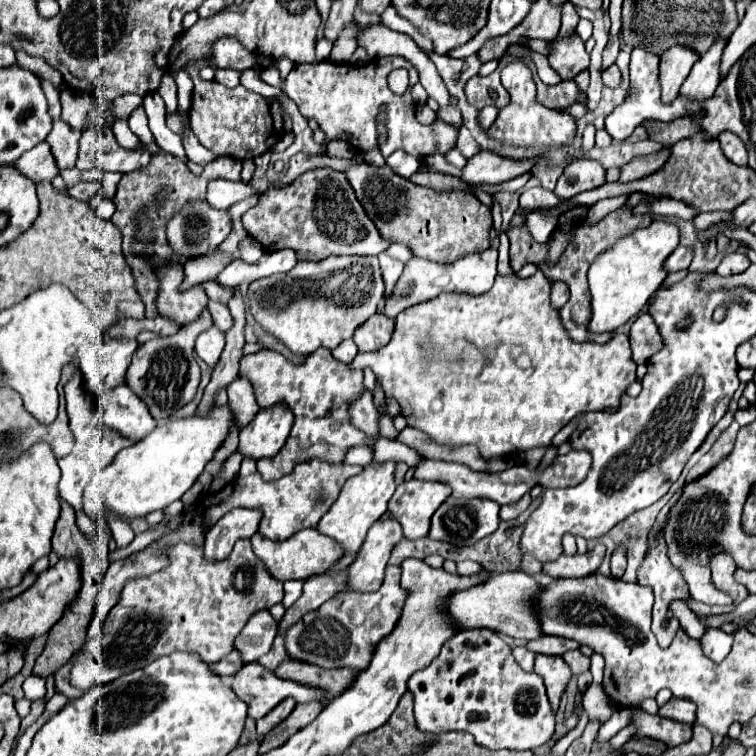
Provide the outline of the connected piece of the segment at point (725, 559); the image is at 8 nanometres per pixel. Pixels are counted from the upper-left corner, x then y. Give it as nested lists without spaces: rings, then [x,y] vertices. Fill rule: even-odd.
[[[717,554],[717,556],[711,560],[713,584],[715,584],[719,590],[727,592],[727,594],[735,600],[735,604],[739,604],[739,602],[743,602],[743,600],[749,596],[749,592],[747,592],[745,586],[737,586],[735,578],[733,578],[735,570],[737,570],[735,560],[733,560],[729,554]]]

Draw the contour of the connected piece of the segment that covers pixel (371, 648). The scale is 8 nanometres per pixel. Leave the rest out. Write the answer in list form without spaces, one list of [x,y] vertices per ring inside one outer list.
[[[387,566],[383,586],[373,592],[347,590],[325,602],[319,610],[305,614],[289,630],[283,632],[285,650],[293,660],[305,660],[305,664],[317,664],[321,668],[353,668],[365,670],[373,658],[377,644],[395,628],[403,602],[405,590],[399,586],[399,566]]]

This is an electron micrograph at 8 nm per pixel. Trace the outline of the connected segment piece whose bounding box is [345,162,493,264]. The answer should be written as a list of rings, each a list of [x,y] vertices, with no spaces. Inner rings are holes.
[[[357,162],[345,170],[357,200],[363,204],[379,232],[391,242],[407,244],[415,256],[431,262],[449,264],[463,254],[473,254],[489,248],[489,232],[493,226],[491,212],[471,192],[435,190],[397,176],[389,166]]]

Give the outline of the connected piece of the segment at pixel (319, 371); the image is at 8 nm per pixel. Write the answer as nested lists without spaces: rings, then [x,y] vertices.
[[[327,348],[315,350],[301,364],[293,364],[279,352],[261,350],[257,354],[241,358],[241,376],[251,380],[257,404],[261,408],[285,404],[295,416],[291,434],[279,454],[275,458],[263,460],[261,466],[257,466],[257,472],[265,482],[287,476],[295,468],[295,464],[309,458],[343,462],[349,448],[365,442],[365,434],[357,430],[349,418],[349,406],[357,398],[361,398],[361,392],[365,389],[363,372],[351,370],[349,364],[337,362]]]

